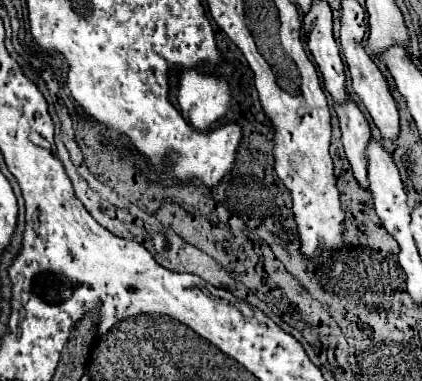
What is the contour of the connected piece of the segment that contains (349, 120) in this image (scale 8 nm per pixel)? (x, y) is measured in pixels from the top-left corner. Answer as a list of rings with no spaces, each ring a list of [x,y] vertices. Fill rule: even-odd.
[[[347,100],[347,104],[343,104],[343,108],[335,108],[335,112],[339,116],[339,126],[343,132],[343,148],[345,148],[347,160],[351,164],[353,176],[357,178],[359,186],[369,192],[369,180],[367,180],[369,164],[367,164],[367,156],[365,156],[367,144],[371,140],[369,124],[353,100]]]

